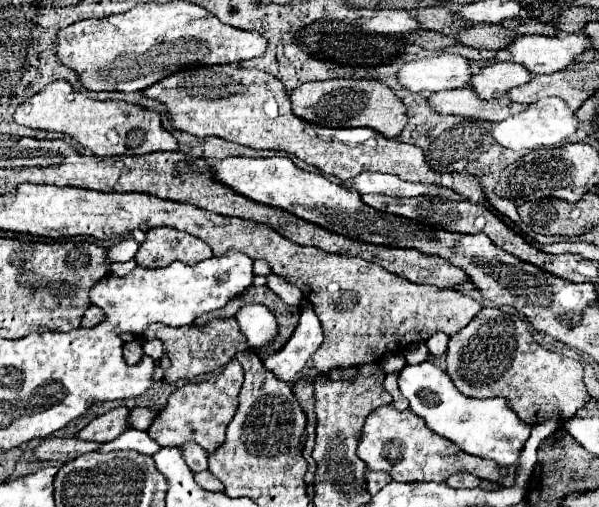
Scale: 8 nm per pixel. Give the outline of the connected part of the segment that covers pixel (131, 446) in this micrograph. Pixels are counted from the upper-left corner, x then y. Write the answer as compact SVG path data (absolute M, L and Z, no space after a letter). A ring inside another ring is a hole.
M132 429L132 431L126 431L124 435L120 435L120 437L115 440L102 444L98 451L108 453L116 450L135 450L152 457L152 455L156 455L160 449L162 449L162 447L158 447L158 441L150 439L146 431Z

